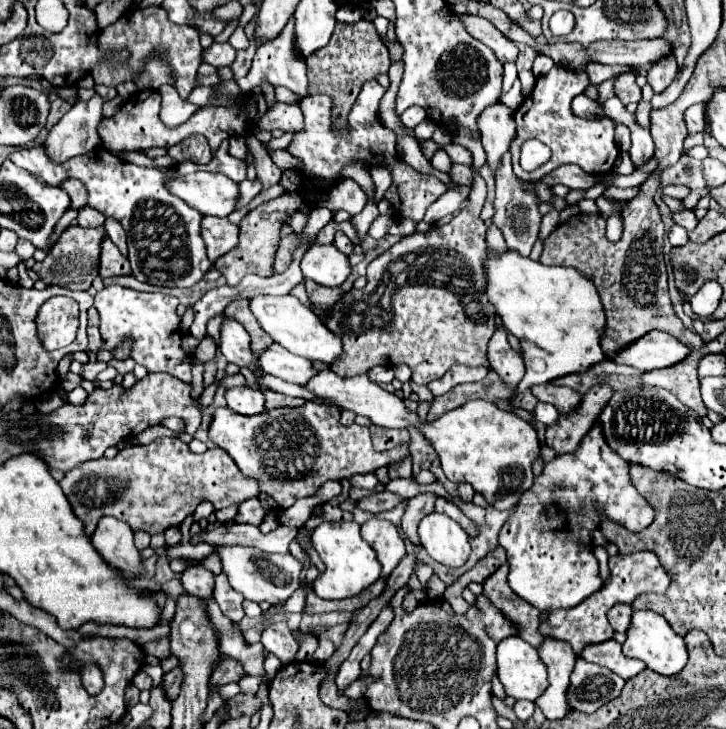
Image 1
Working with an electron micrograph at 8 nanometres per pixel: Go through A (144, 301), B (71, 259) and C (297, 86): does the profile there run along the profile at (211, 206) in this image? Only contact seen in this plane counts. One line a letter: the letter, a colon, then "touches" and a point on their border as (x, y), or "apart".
A: apart
B: apart
C: apart

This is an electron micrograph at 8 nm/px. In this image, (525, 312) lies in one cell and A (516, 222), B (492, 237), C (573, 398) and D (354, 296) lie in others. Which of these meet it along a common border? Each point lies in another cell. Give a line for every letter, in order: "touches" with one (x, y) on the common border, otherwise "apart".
A: touches (517, 253)
B: touches (497, 254)
C: touches (542, 384)
D: touches (486, 283)

